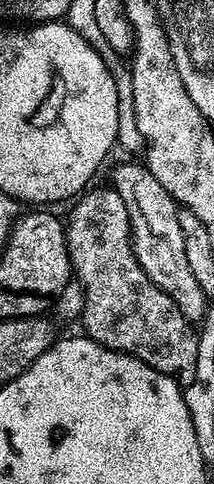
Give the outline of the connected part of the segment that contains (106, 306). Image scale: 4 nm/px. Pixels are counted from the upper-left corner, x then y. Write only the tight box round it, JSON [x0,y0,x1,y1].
[66,187,198,376]

